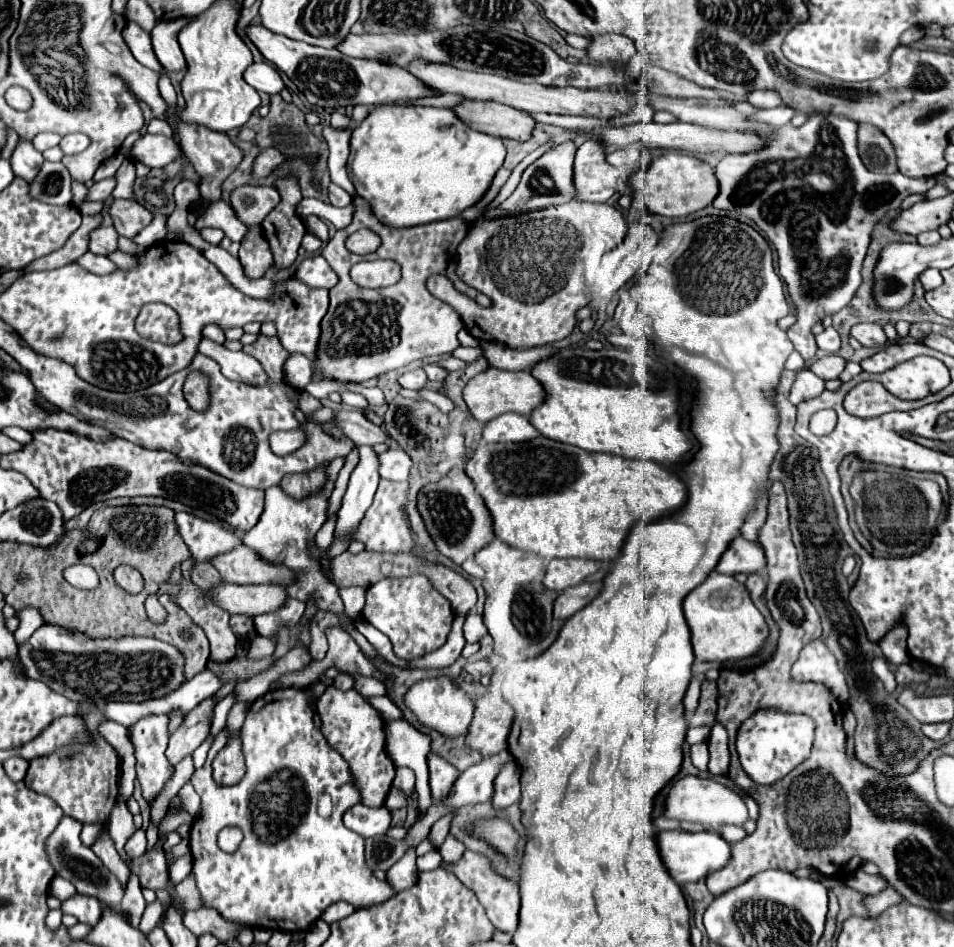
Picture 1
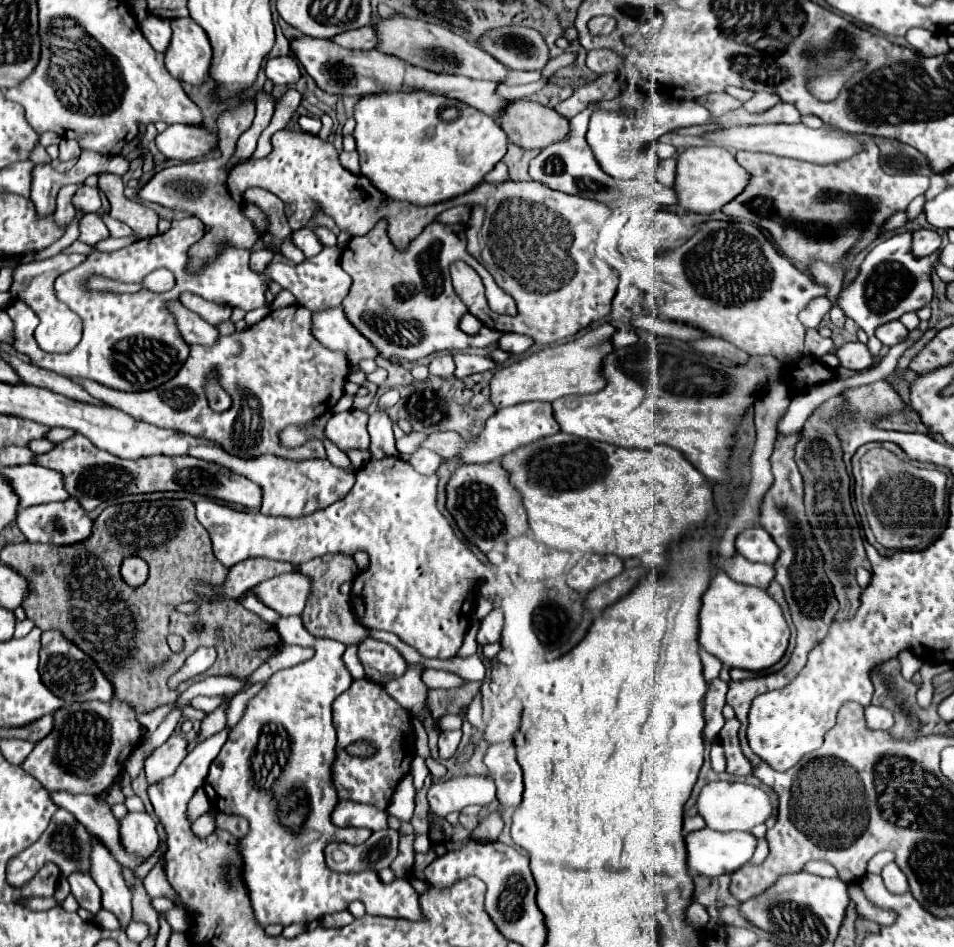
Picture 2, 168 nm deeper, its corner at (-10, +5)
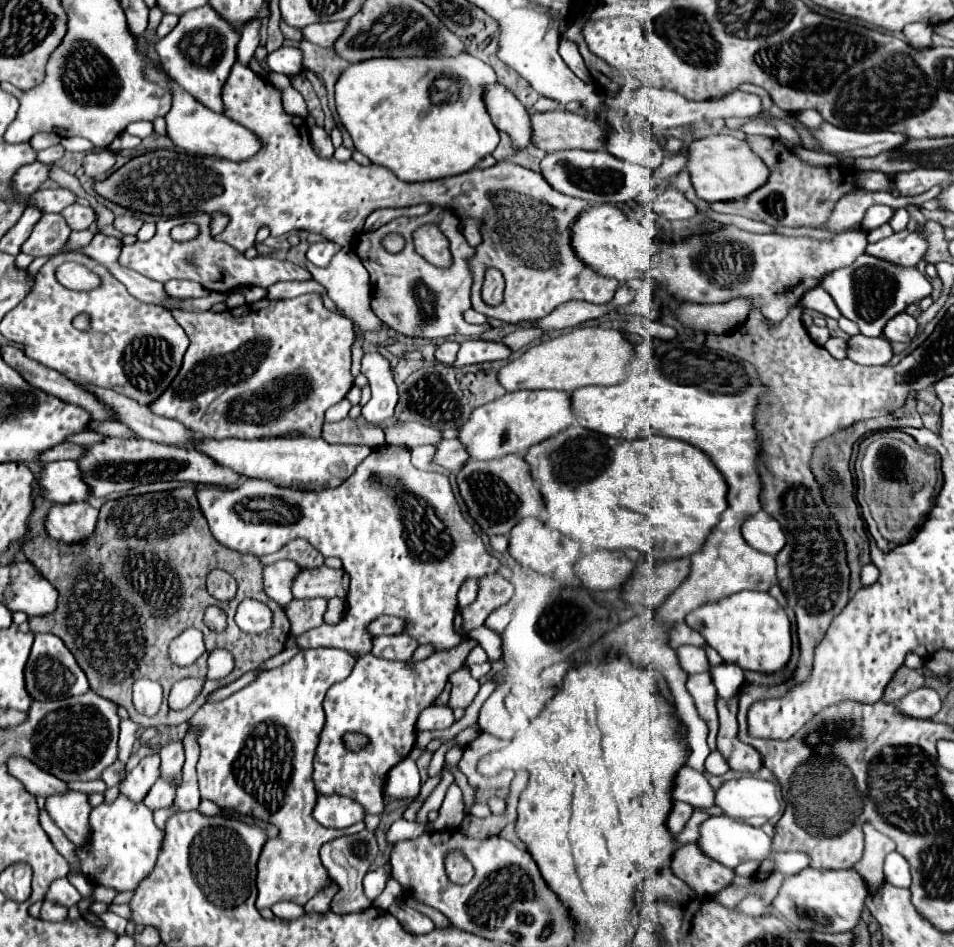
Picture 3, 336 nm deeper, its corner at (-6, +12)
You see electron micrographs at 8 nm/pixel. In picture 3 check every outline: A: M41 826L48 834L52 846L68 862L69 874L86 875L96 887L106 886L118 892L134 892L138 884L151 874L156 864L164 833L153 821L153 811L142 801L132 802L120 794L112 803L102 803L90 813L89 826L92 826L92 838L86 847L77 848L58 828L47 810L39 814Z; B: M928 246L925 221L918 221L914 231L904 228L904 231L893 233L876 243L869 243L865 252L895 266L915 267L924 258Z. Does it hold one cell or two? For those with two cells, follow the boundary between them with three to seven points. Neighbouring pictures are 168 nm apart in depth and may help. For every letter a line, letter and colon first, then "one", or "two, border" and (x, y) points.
A: two, border (76, 847), (73, 852), (76, 855), (82, 874)
B: one

